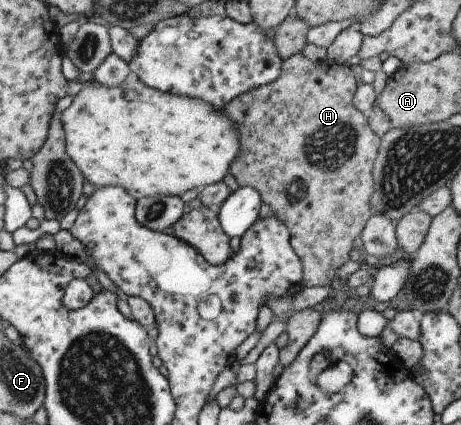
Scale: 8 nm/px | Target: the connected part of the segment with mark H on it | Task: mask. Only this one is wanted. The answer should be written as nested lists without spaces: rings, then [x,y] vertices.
[[[297,52],[286,57],[281,62],[281,71],[274,82],[267,85],[250,89],[241,95],[235,96],[229,103],[222,108],[223,115],[235,123],[237,127],[237,155],[232,162],[232,173],[236,175],[238,186],[248,186],[258,191],[259,197],[264,204],[268,204],[273,215],[286,226],[289,232],[289,243],[293,251],[301,262],[301,284],[306,288],[312,286],[330,286],[329,282],[334,276],[334,270],[340,268],[349,258],[352,240],[361,234],[362,227],[366,224],[371,215],[369,200],[373,191],[371,179],[372,163],[377,155],[379,138],[370,130],[367,117],[359,110],[354,108],[352,97],[356,88],[354,74],[347,63],[336,63],[330,61],[320,61],[314,63]]]

